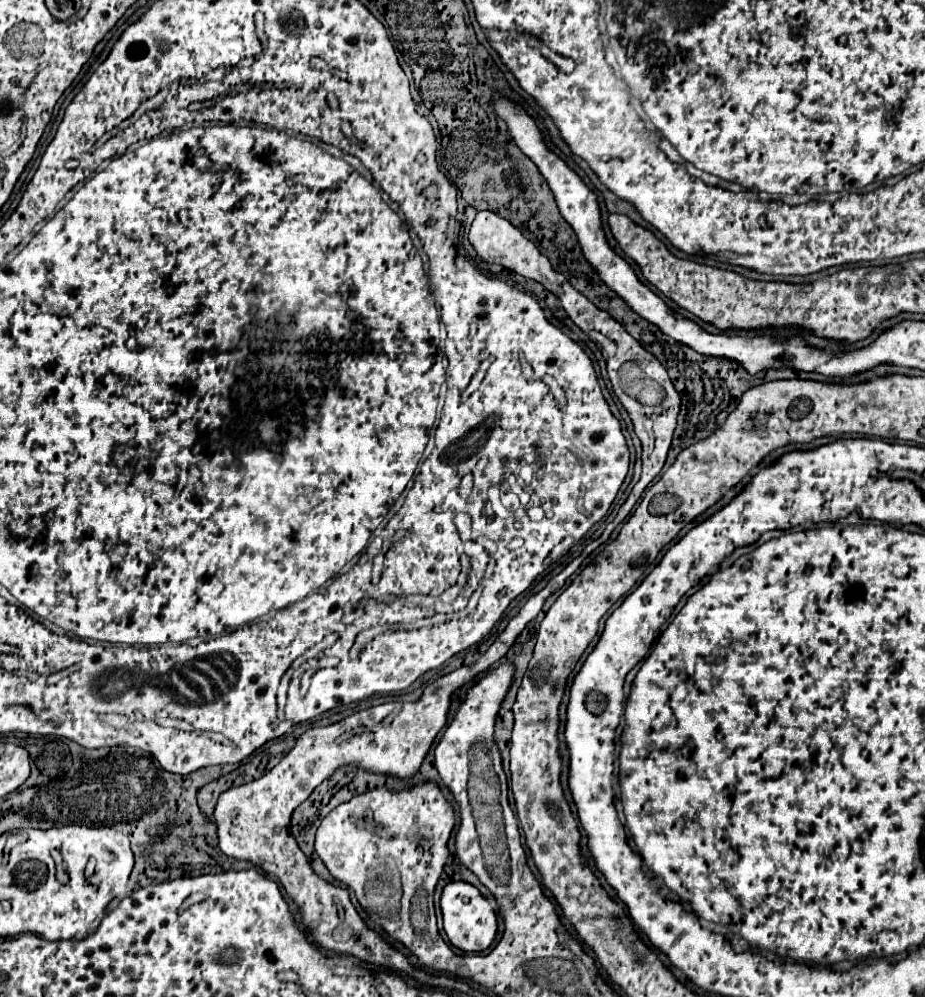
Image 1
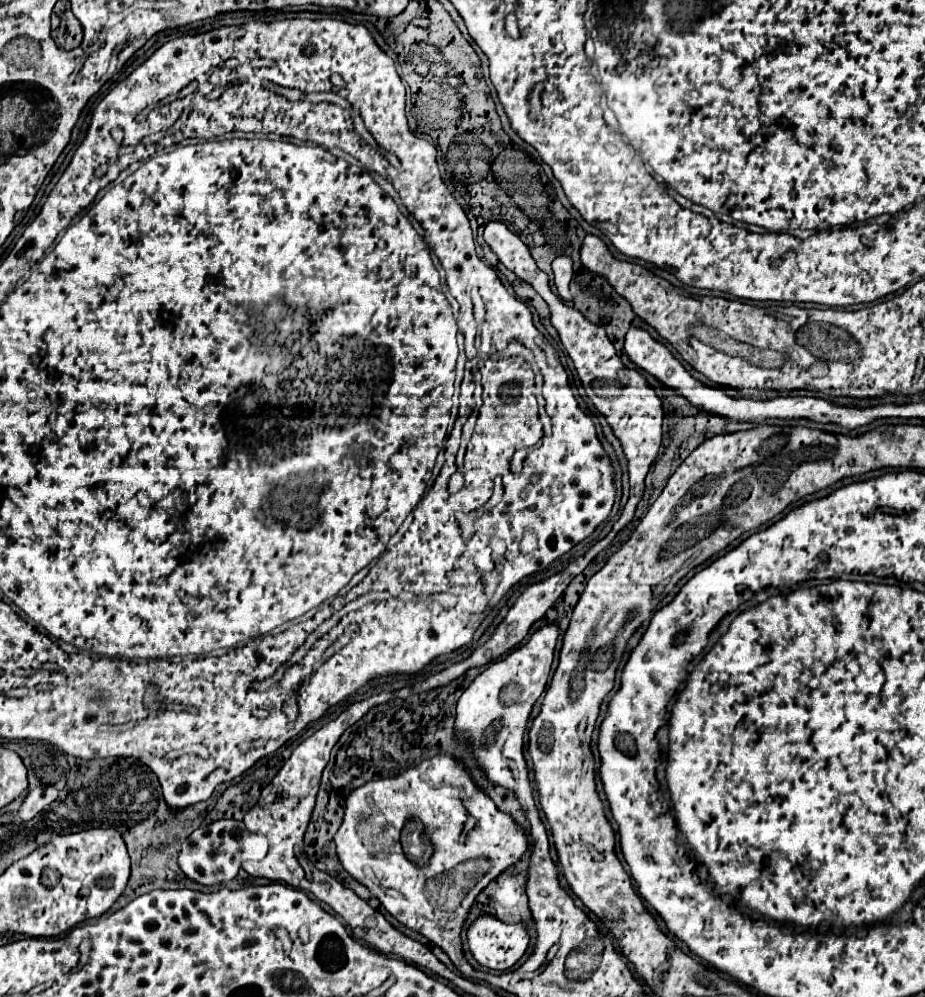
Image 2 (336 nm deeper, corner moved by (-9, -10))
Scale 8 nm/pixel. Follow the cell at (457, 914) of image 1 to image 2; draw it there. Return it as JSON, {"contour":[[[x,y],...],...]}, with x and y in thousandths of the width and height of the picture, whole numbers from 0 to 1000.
{"contour":[[[519,918],[504,934],[510,960],[536,974],[551,972],[569,954],[571,938],[566,928],[549,928],[532,918]]]}

